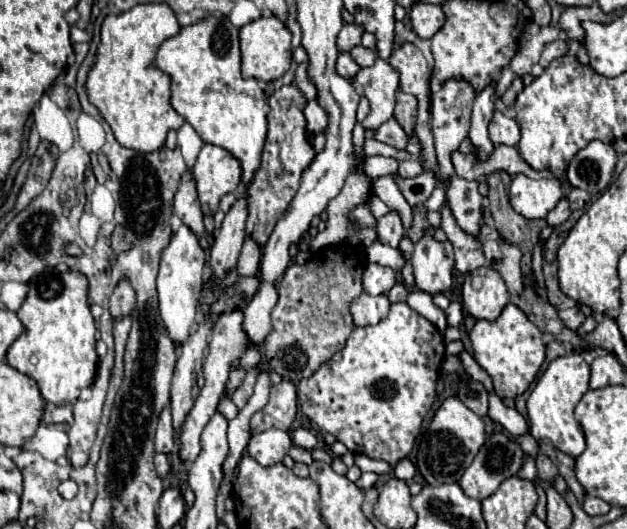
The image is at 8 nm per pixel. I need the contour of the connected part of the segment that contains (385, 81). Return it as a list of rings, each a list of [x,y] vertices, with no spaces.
[[[378,57],[372,67],[360,69],[356,81],[362,85],[362,91],[370,101],[370,115],[362,121],[362,127],[374,131],[392,117],[396,103],[394,95],[398,91],[398,73],[390,63]]]

